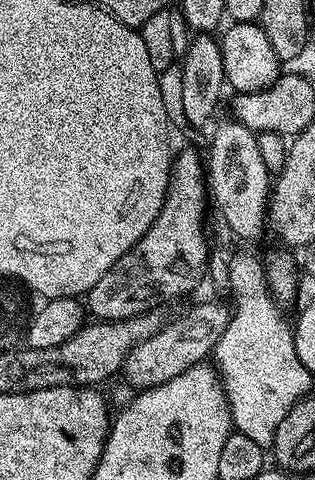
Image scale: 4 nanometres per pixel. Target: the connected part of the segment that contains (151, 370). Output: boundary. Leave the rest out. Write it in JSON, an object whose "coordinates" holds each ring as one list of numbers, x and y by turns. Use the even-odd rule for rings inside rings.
{"coordinates":[[208,300,205,304,196,304,185,316,178,320,165,323,164,327,158,330,146,342,142,342,134,348,124,363,123,375,128,375,128,380,133,384,133,389,143,390,153,388,162,382,170,382,170,378,178,378,186,370,195,368,205,363,215,353,218,338,226,330,230,322,232,312,224,304,216,300]]}

